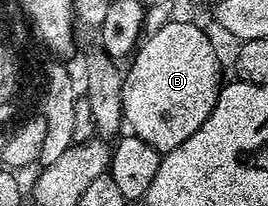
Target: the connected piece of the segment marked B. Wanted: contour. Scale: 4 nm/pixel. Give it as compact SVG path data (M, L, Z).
M172 20L140 41L129 65L131 67L126 67L123 80L123 121L126 129L145 140L145 144L153 144L160 155L165 155L177 148L177 144L185 144L185 140L189 140L189 136L193 136L193 132L197 132L197 128L201 128L213 112L221 89L219 54L210 36L197 23Z

